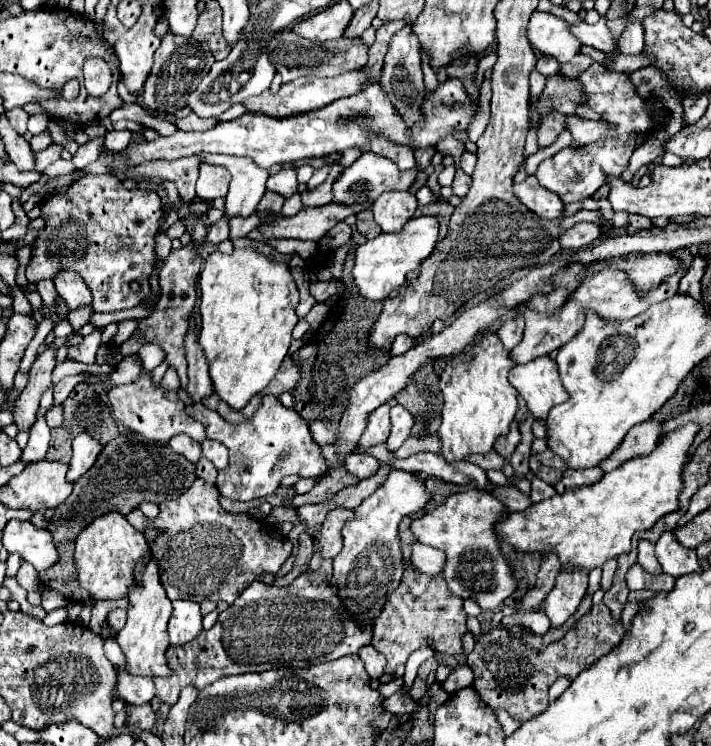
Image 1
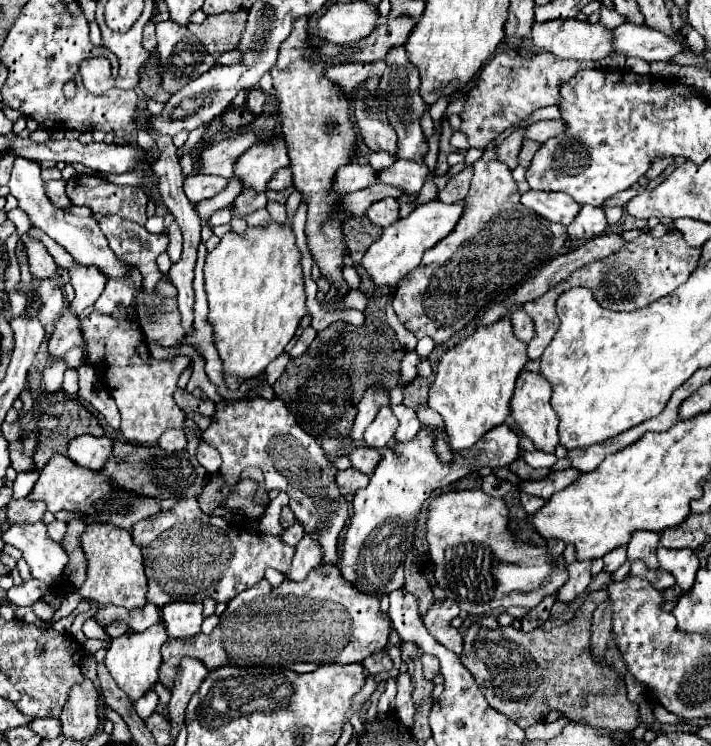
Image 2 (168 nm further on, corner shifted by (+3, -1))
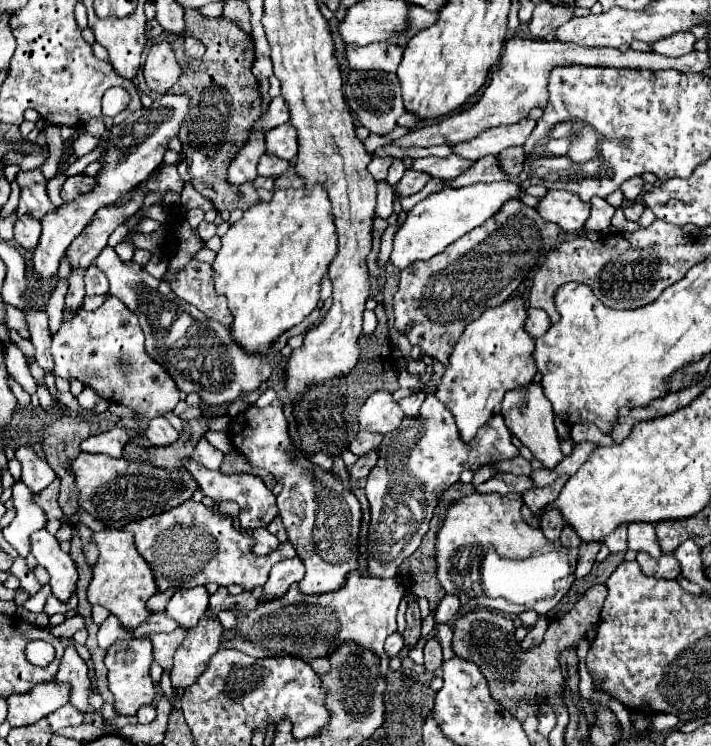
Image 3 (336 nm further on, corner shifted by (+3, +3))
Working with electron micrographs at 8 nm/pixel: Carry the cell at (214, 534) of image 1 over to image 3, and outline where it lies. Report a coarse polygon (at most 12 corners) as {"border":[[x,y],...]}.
{"border":[[193,500],[129,522],[159,590],[263,586],[267,556],[231,516]]}

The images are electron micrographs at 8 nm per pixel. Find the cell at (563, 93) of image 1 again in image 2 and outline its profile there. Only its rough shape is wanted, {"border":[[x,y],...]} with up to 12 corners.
{"border":[[527,126],[513,130],[499,144],[501,162],[517,166]]}

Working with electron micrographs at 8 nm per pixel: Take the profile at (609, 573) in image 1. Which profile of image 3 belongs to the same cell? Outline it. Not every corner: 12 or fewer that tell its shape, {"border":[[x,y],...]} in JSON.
{"border":[[627,526],[615,528],[603,544],[611,552],[627,550]]}

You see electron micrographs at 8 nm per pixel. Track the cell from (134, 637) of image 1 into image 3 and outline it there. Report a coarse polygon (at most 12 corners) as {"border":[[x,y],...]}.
{"border":[[147,638],[117,640],[105,656],[119,716],[155,698]]}

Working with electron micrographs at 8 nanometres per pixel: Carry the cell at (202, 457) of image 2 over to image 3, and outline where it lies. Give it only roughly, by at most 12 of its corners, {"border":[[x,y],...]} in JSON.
{"border":[[205,438],[197,442],[191,458],[217,470],[223,452],[213,448]]}

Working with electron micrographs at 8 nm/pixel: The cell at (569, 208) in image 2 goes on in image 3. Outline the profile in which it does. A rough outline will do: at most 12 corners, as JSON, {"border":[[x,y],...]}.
{"border":[[551,190],[537,212],[567,232],[581,230],[591,204]]}

